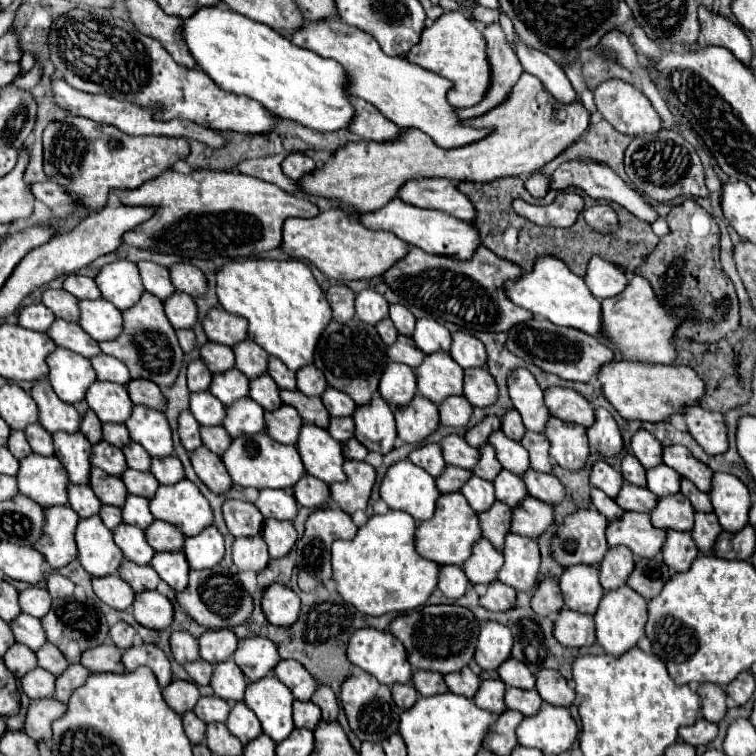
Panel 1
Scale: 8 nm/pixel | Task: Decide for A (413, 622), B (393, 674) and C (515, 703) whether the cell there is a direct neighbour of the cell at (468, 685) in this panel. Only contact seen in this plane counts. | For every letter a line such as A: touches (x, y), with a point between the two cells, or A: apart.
A: touches (457, 671)
B: apart
C: apart

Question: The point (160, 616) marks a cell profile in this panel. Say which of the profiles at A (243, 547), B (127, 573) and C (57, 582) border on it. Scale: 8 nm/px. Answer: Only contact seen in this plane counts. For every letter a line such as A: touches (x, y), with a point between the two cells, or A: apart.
A: apart
B: touches (146, 590)
C: apart

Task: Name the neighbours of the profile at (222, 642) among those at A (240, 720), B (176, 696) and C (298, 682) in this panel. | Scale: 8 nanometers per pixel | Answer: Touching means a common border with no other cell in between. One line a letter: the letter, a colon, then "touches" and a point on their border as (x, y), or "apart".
A: apart
B: apart
C: apart

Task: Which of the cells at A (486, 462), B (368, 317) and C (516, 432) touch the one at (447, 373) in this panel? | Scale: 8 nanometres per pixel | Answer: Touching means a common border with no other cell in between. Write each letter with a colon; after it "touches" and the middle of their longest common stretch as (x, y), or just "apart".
A: apart
B: apart
C: apart

